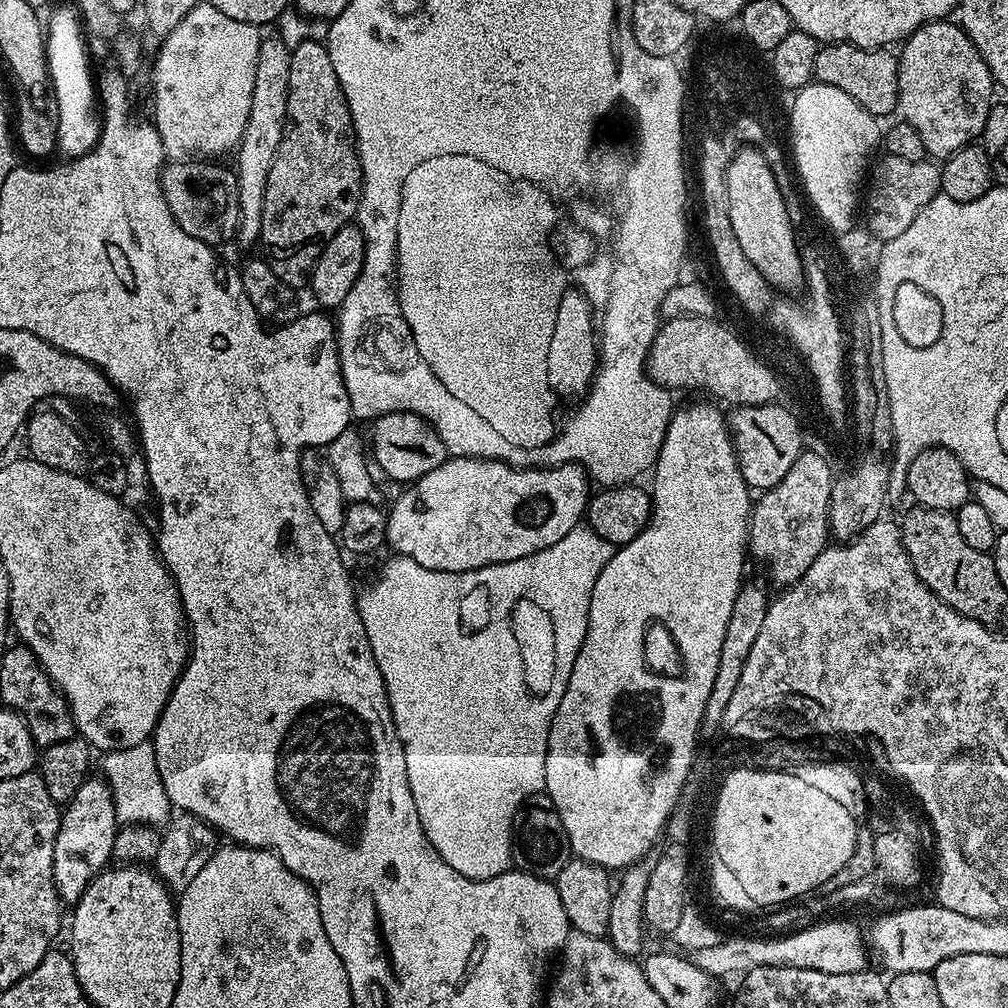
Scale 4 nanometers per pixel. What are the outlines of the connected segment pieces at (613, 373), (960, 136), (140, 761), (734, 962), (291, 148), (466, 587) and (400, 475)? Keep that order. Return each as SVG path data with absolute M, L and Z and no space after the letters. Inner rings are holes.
M609 342L604 347L599 383L595 392L588 395L590 402L584 404L580 416L568 424L568 432L564 432L552 448L528 452L516 467L554 468L557 464L578 464L595 483L597 480L597 485L606 488L639 481L639 476L655 465L668 423L672 421L671 411L652 412L654 385L647 375L640 379L640 384L632 384L632 372L636 372L636 368L628 368L628 364L646 364L647 359L648 352L616 352Z
M951 19L933 20L924 24L918 31L912 33L903 41L898 52L898 112L903 123L914 126L922 137L922 146L926 146L928 156L943 162L967 144L979 141L982 126L986 126L986 114L990 114L994 97L992 88L994 81L986 62L980 57L980 52L970 42L959 23Z
M150 742L120 748L117 752L103 753L103 779L108 781L112 791L112 801L116 807L116 818L121 825L160 826L169 819L170 805L162 778L158 774L158 762L154 746Z
M824 920L821 924L812 924L809 928L800 928L789 936L775 934L767 939L758 937L743 938L735 943L726 938L718 946L691 953L690 960L695 967L706 970L706 974L717 978L743 974L758 970L762 966L790 966L806 970L822 970L822 974L854 974L869 967L866 940L848 920Z
M307 39L291 49L290 94L286 98L286 126L274 166L266 178L266 202L262 206L262 230L259 243L268 247L267 262L282 278L293 286L309 279L312 267L324 244L345 224L353 223L361 202L364 175L360 169L360 155L356 153L356 137L352 130L352 115L340 89L334 62L330 62L324 40Z
M577 526L570 530L570 534L566 534L566 538L562 538L562 542L554 542L554 546L546 546L546 550L538 550L514 562L491 564L465 572L430 570L426 566L418 566L418 562L410 558L393 555L392 560L381 566L380 577L365 592L359 593L356 609L360 612L374 662L388 691L398 738L404 744L406 778L410 778L410 794L414 794L414 806L418 806L422 830L426 838L430 838L430 846L434 846L434 850L438 850L438 854L442 854L442 858L466 878L489 880L513 867L516 812L528 797L544 792L548 735L552 719L558 710L558 702L562 702L570 670L574 670L574 658L578 658L578 650L586 638L590 594L594 590L594 582L598 582L598 574L602 574L606 562L610 562L613 551L614 545L606 542L606 538L594 534L592 528Z
M388 412L375 421L374 427L376 429L372 432L370 452L373 457L376 455L375 467L380 467L387 479L415 482L430 474L434 466L442 466L446 458L444 444L440 441L439 434L418 414Z

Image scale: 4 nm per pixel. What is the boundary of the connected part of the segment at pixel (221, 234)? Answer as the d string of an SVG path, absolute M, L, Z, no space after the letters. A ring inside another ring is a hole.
M195 159L168 162L161 171L160 185L170 214L174 214L178 226L182 226L186 234L213 246L221 246L235 237L240 225L240 207L236 173L231 167Z

